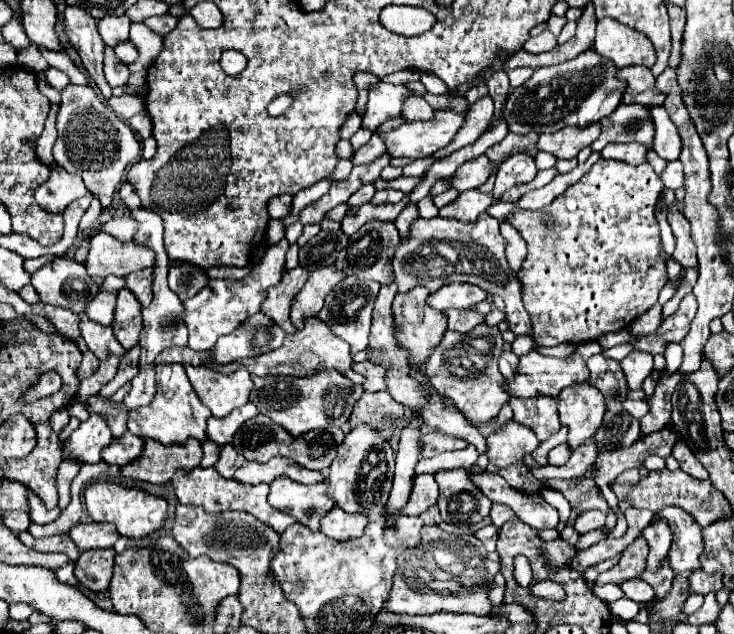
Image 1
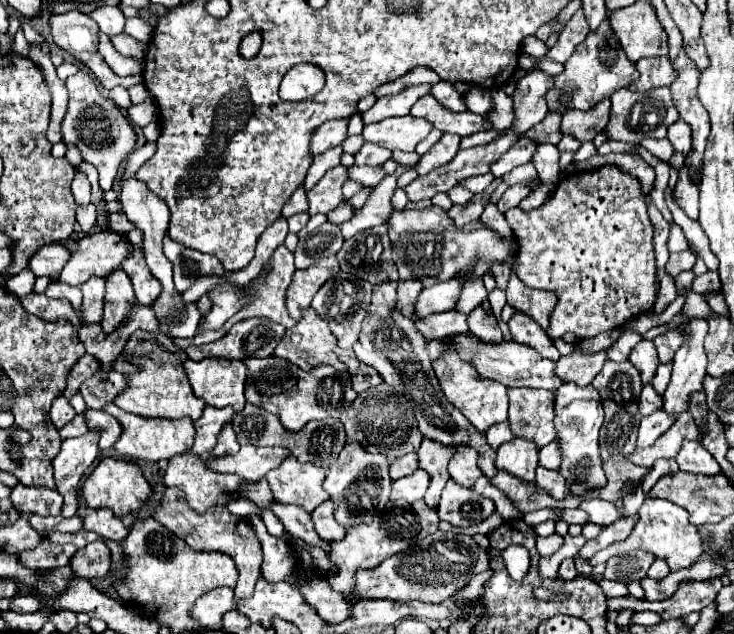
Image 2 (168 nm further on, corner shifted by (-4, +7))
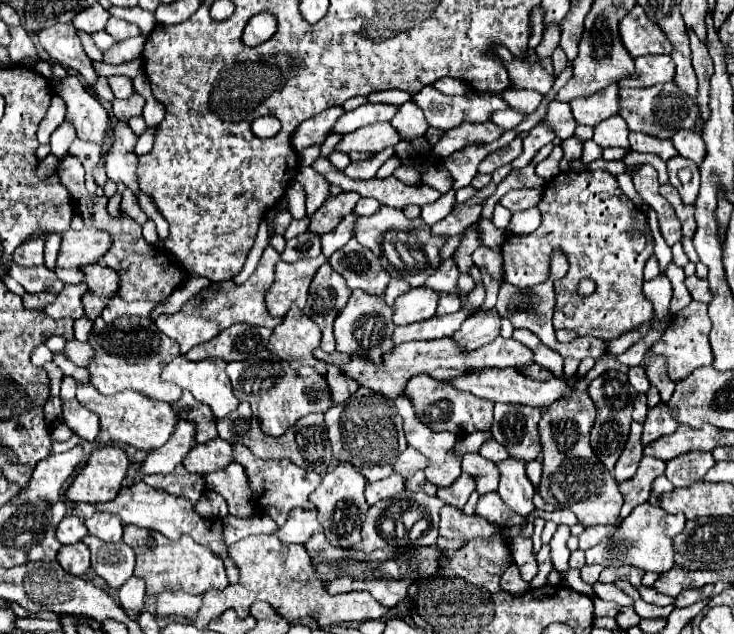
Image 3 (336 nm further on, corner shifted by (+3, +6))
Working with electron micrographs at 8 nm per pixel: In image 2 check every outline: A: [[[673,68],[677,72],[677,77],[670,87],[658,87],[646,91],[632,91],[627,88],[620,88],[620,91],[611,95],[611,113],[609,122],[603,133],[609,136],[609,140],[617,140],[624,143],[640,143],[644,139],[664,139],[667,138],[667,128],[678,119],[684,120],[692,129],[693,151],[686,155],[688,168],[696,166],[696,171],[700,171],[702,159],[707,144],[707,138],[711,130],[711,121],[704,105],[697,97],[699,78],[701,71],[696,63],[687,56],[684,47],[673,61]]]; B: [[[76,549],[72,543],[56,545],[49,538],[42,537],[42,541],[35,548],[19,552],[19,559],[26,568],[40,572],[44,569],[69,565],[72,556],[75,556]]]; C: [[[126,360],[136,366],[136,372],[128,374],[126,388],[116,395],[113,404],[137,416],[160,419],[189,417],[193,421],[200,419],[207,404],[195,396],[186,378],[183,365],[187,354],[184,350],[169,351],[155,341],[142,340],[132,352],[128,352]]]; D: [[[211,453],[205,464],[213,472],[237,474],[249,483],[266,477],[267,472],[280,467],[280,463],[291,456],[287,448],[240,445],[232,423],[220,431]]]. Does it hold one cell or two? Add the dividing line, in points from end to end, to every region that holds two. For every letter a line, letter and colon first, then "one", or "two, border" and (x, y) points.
A: two, border (670, 87), (672, 103), (680, 118)
B: one
C: one
D: two, border (241, 445), (235, 453), (218, 456), (212, 455)

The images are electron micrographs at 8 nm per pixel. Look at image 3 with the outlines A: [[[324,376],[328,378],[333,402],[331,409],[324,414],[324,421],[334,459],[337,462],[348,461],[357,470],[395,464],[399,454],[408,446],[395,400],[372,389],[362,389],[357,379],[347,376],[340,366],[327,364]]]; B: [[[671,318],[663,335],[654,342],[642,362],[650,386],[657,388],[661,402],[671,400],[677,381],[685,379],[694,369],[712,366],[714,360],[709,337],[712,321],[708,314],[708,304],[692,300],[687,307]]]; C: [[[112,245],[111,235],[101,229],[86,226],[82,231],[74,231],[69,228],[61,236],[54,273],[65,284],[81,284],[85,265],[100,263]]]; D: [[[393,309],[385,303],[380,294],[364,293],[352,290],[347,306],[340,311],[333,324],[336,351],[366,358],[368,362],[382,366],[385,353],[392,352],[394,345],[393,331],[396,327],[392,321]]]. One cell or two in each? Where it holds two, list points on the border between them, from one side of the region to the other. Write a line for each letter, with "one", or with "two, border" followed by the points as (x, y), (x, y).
A: two, border (361, 390), (347, 399), (333, 406)
B: two, border (645, 367), (647, 361), (655, 353), (660, 354), (666, 361), (666, 373), (675, 382)
C: one
D: one

